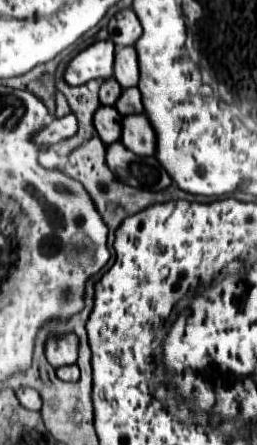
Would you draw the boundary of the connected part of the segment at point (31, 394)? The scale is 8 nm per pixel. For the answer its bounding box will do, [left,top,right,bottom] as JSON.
[16,387,42,411]

